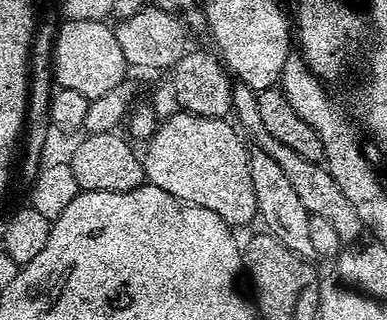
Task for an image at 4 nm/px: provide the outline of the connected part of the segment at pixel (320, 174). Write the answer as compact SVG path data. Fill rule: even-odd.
M236 82L233 85L232 114L238 123L239 129L249 139L252 137L256 141L255 145L259 150L266 152L266 156L271 156L278 163L278 168L282 168L282 172L286 172L298 200L302 200L302 204L306 204L309 214L323 216L338 232L341 243L355 243L355 238L360 233L365 233L366 227L361 222L354 204L350 204L350 200L346 200L346 196L343 195L342 188L338 188L338 184L334 184L334 176L330 176L327 165L311 162L306 156L298 156L298 152L294 152L292 148L278 140L274 140L274 136L270 136L270 132L266 132L266 128L262 125L262 116L258 116L256 95L257 91L251 90L244 82Z

